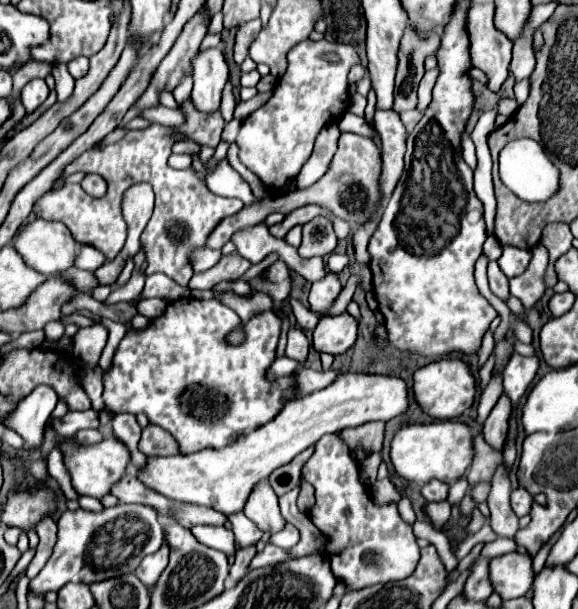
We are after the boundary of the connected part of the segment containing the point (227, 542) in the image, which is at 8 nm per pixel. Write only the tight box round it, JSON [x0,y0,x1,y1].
[190,526,236,556]

